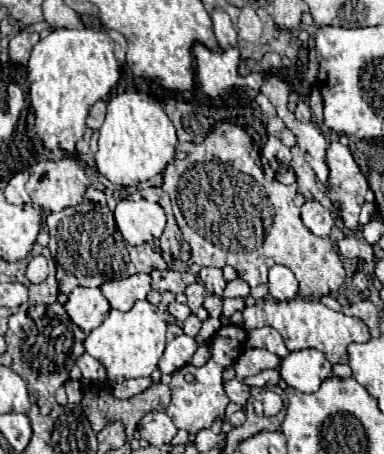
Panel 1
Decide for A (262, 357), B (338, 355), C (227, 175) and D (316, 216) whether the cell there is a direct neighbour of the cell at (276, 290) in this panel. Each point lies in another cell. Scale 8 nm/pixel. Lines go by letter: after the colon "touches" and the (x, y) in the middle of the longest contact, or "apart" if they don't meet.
A: apart
B: touches (282, 300)
C: touches (290, 271)
D: apart

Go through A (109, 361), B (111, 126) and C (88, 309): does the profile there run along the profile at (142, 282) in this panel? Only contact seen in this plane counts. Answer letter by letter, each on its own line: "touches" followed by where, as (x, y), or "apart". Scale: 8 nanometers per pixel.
A: touches (130, 308)
B: apart
C: touches (105, 297)

